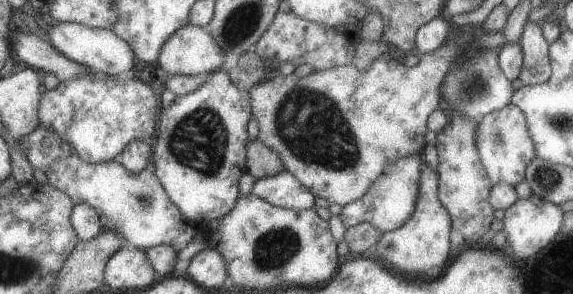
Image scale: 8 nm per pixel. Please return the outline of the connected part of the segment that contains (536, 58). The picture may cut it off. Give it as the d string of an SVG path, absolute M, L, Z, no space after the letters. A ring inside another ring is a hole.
M526 21L519 42L522 50L522 67L518 78L525 85L545 82L552 73L549 64L549 43L543 38L540 23Z

